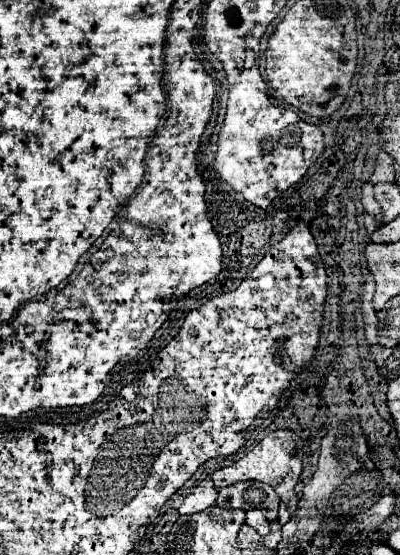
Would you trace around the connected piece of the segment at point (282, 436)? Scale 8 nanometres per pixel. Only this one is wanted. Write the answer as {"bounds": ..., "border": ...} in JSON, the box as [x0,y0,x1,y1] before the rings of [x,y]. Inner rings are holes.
{"bounds":[212,429,302,523],"border":[[[278,429],[278,431],[270,433],[268,437],[264,437],[258,445],[254,445],[254,449],[246,453],[246,457],[238,459],[236,463],[232,463],[228,467],[216,469],[212,473],[212,481],[214,481],[214,485],[218,489],[228,487],[228,485],[232,485],[236,481],[248,481],[248,479],[268,483],[280,495],[278,523],[286,523],[290,519],[290,515],[294,515],[300,499],[296,491],[294,491],[300,473],[302,473],[302,439],[290,429]]]}

